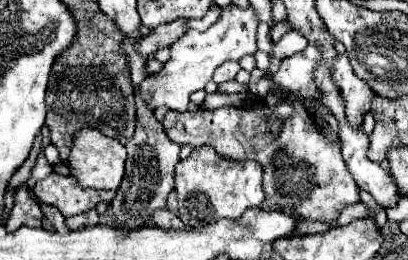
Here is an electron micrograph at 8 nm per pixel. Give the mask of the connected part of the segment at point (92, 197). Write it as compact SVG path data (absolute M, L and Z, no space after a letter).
M52 172L48 178L40 180L34 186L34 194L40 198L40 202L56 206L66 218L88 212L100 202L112 202L116 196L112 190L98 192L82 188L74 176L62 176L58 172Z

